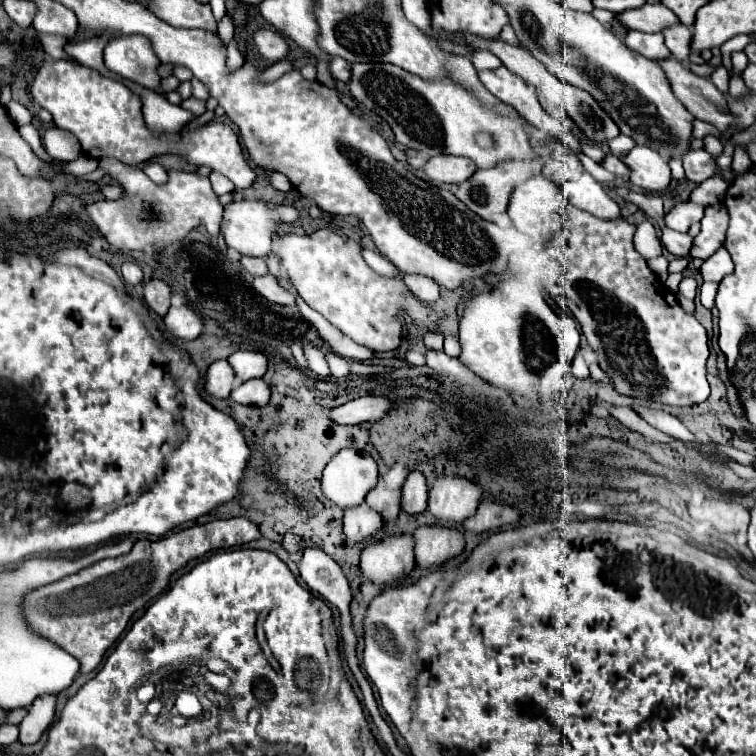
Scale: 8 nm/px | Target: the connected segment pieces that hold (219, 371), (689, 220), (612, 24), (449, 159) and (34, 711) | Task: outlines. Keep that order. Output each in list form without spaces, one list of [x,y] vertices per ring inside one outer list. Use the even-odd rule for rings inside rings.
[[[214,361],[204,377],[204,391],[216,399],[226,399],[234,385],[234,371],[230,369],[228,361]]]
[[[686,201],[686,203],[672,207],[672,211],[664,217],[664,221],[666,221],[666,227],[680,231],[680,233],[686,233],[692,223],[702,219],[702,215],[704,215],[704,207]]]
[[[594,9],[591,14],[598,19],[602,24],[610,27],[614,31],[617,32],[627,32],[627,29],[625,27],[622,27],[622,25],[618,25],[616,21],[614,21],[614,15],[617,13],[611,12],[611,11],[606,11],[603,9]]]
[[[454,155],[432,157],[424,167],[424,173],[432,181],[440,181],[440,183],[464,183],[466,179],[470,179],[470,173],[474,171],[476,171],[474,161]]]
[[[54,695],[38,697],[38,701],[34,701],[30,705],[28,715],[20,723],[18,741],[22,745],[32,745],[32,743],[36,743],[40,739],[40,735],[48,729],[48,725],[54,719],[54,707],[56,707],[56,697]]]

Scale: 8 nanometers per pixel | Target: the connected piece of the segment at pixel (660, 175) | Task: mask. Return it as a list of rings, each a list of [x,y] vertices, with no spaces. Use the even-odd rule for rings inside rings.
[[[636,145],[624,159],[630,167],[630,183],[638,189],[656,193],[670,187],[670,167],[654,149],[644,149]]]

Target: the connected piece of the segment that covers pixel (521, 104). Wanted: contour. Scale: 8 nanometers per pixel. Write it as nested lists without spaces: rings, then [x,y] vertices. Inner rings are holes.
[[[503,65],[491,70],[491,73],[478,71],[478,79],[500,101],[516,107],[518,113],[522,117],[526,117],[534,127],[552,133],[554,137],[562,139],[564,143],[570,139],[570,131],[558,119],[552,119],[550,115],[544,113],[544,109],[540,107],[538,99],[536,99],[534,89],[530,89],[530,85],[526,85],[520,77],[514,77],[514,74]]]

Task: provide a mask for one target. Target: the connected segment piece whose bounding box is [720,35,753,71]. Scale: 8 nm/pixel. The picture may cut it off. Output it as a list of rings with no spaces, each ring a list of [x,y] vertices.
[[[742,35],[742,37],[732,37],[726,45],[722,45],[722,65],[730,71],[730,67],[732,67],[732,63],[730,63],[730,53],[734,53],[734,51],[742,51],[744,47],[748,45],[748,43],[752,43],[753,39],[748,35]]]

